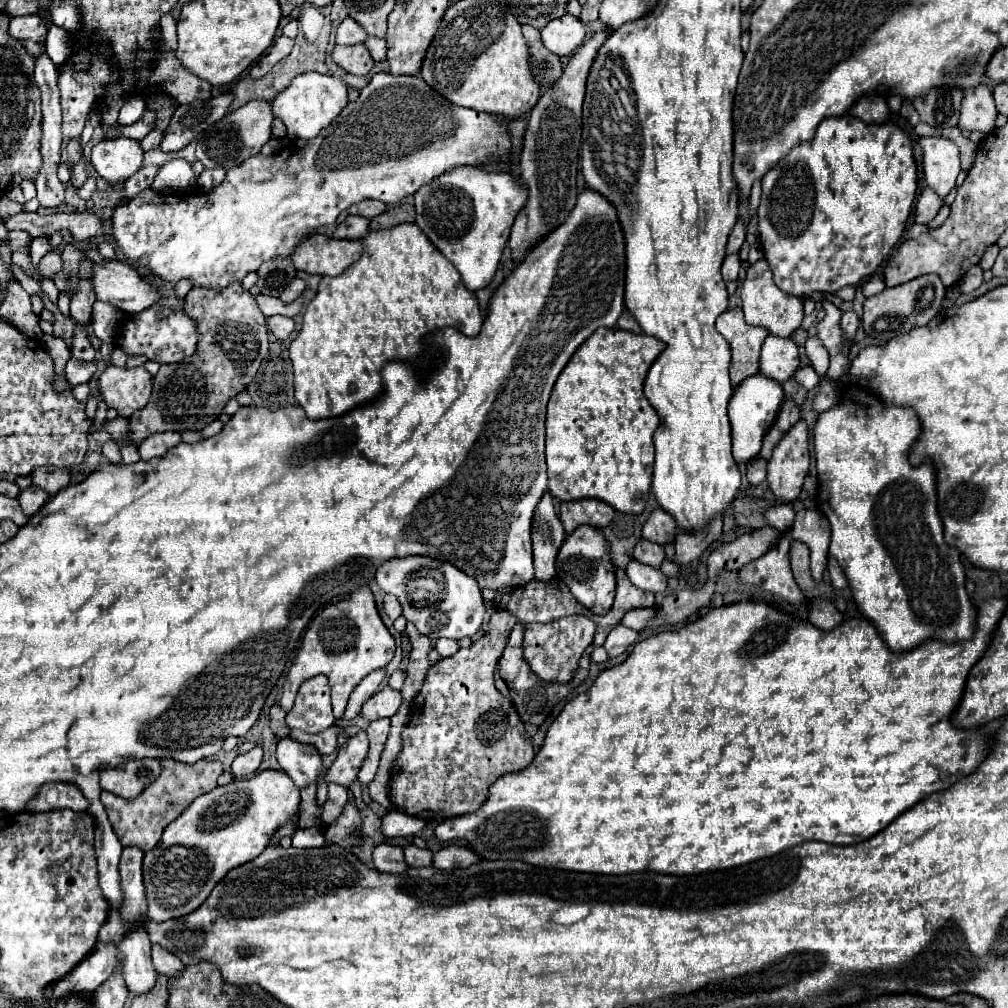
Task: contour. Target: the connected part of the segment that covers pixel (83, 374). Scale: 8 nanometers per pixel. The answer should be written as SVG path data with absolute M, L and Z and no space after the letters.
M70 357L68 363L66 363L66 379L68 383L74 387L74 385L80 385L80 383L88 383L96 371L96 365L90 361L90 363L84 363L80 359L74 359Z

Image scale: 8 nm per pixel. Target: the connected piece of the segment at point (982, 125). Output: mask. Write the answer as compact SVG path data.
M982 85L982 89L970 89L968 93L964 93L958 127L962 131L990 133L994 131L996 115L998 113L994 107L992 91L986 85Z

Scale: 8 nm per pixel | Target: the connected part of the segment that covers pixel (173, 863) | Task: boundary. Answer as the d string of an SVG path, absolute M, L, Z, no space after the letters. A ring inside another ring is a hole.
M266 769L252 779L234 779L224 787L200 795L172 821L156 849L144 855L144 885L150 921L164 923L196 911L212 887L234 867L256 859L276 829L290 823L300 805L300 789L284 771Z

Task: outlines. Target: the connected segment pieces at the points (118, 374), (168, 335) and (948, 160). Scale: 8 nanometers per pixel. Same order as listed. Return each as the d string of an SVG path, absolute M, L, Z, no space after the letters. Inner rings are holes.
M108 367L98 379L98 393L108 407L118 411L120 417L130 417L148 403L152 393L152 377L144 371L144 367Z
M150 307L142 313L130 313L124 319L124 325L116 337L116 345L120 345L126 353L146 355L148 359L156 359L158 363L176 363L182 357L188 357L196 351L196 325L186 313L172 311L166 307Z
M920 137L920 147L924 153L922 169L926 185L934 189L940 199L946 199L960 173L958 147L944 137Z

